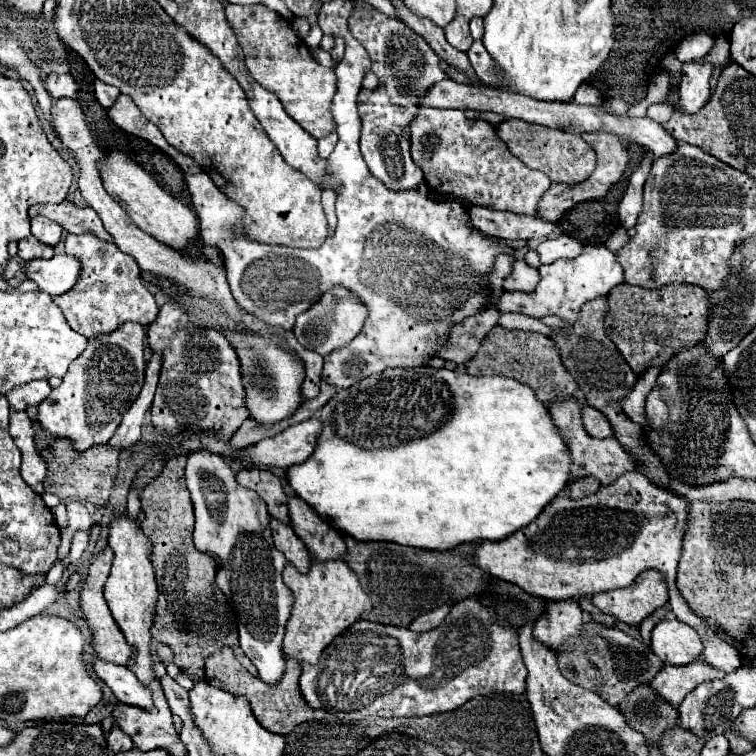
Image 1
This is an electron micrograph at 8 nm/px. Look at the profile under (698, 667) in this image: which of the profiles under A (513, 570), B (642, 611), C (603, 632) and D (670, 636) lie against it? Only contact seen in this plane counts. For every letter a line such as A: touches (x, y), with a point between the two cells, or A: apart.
A: touches (712, 666)
B: apart
C: touches (656, 674)
D: touches (681, 664)

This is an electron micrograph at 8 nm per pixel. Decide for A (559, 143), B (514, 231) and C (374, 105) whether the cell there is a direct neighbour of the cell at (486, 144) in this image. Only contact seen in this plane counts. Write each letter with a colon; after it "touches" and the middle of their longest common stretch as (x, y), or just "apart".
A: touches (519, 158)
B: touches (504, 210)
C: touches (409, 147)

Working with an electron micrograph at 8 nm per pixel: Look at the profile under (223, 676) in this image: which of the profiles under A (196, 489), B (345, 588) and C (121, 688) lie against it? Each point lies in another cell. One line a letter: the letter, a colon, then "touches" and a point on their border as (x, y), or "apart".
A: touches (278, 680)
B: touches (294, 657)
C: apart

